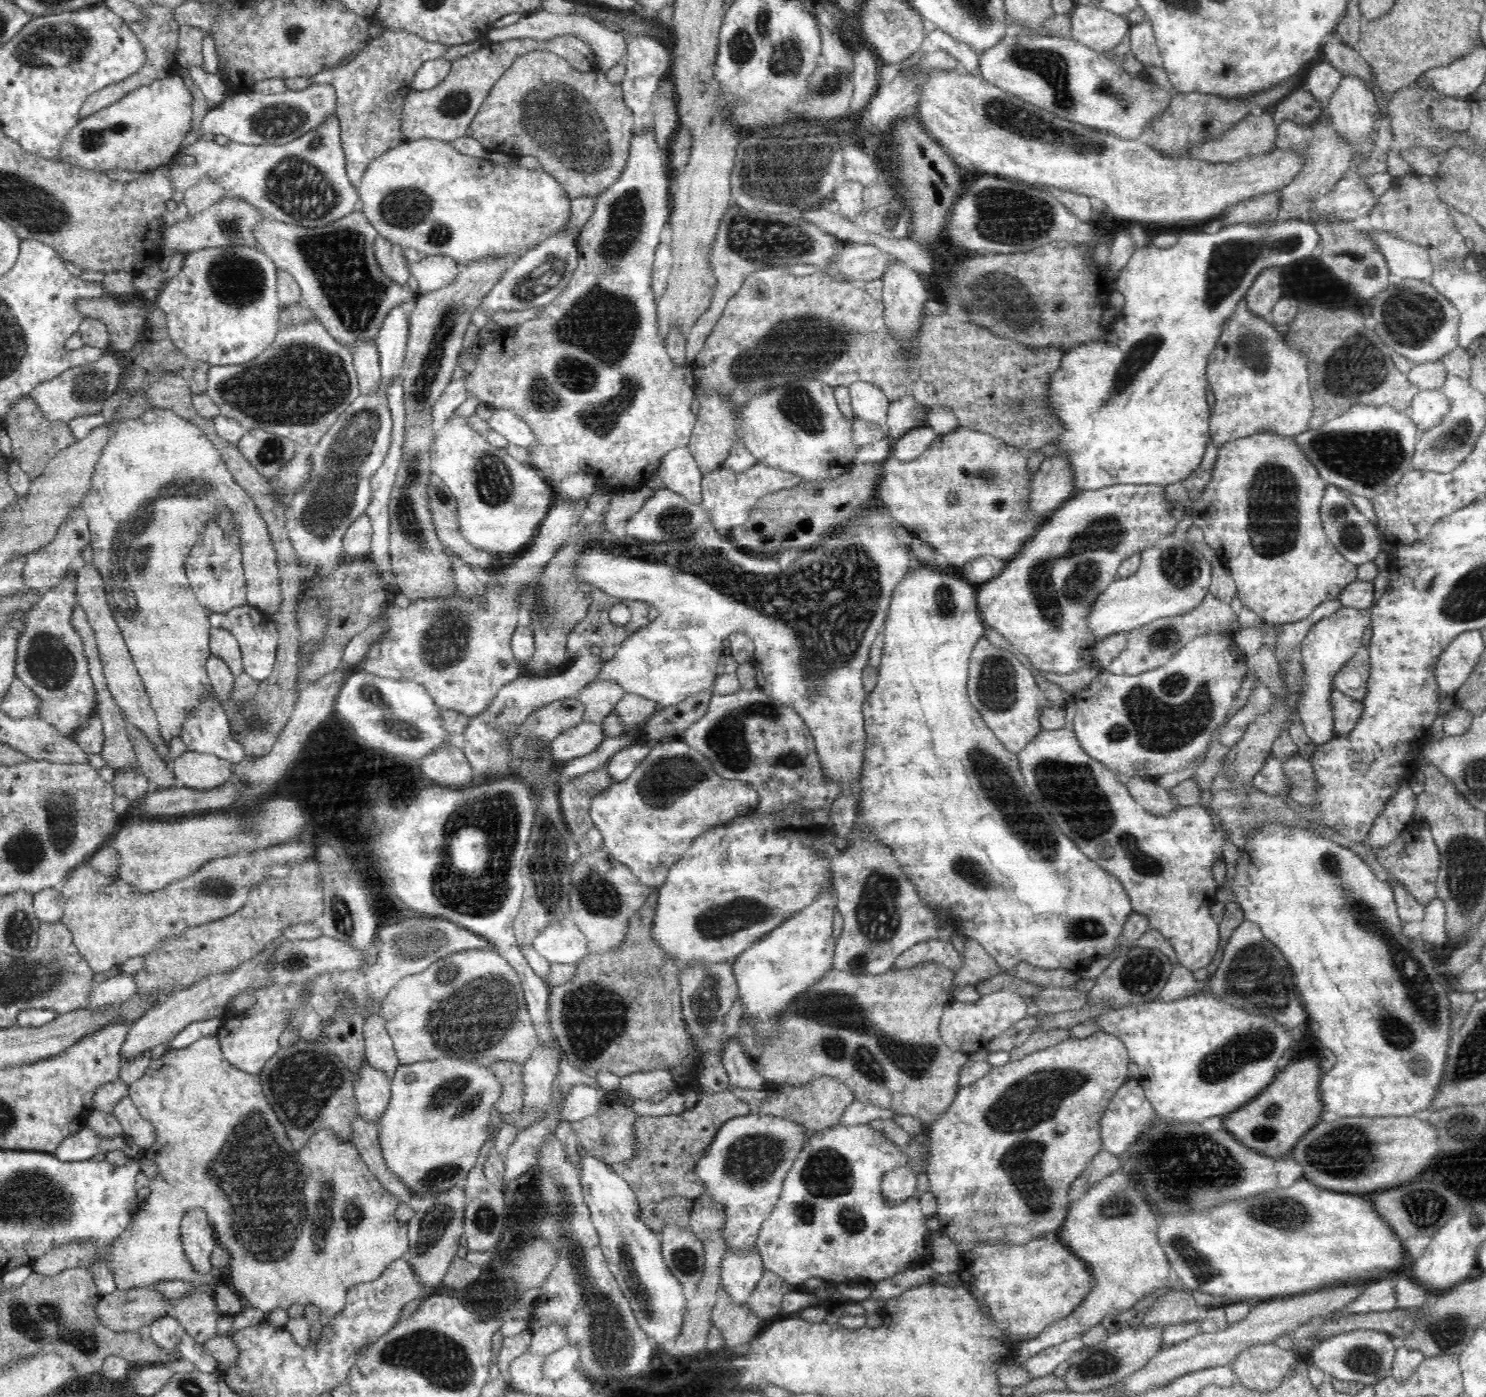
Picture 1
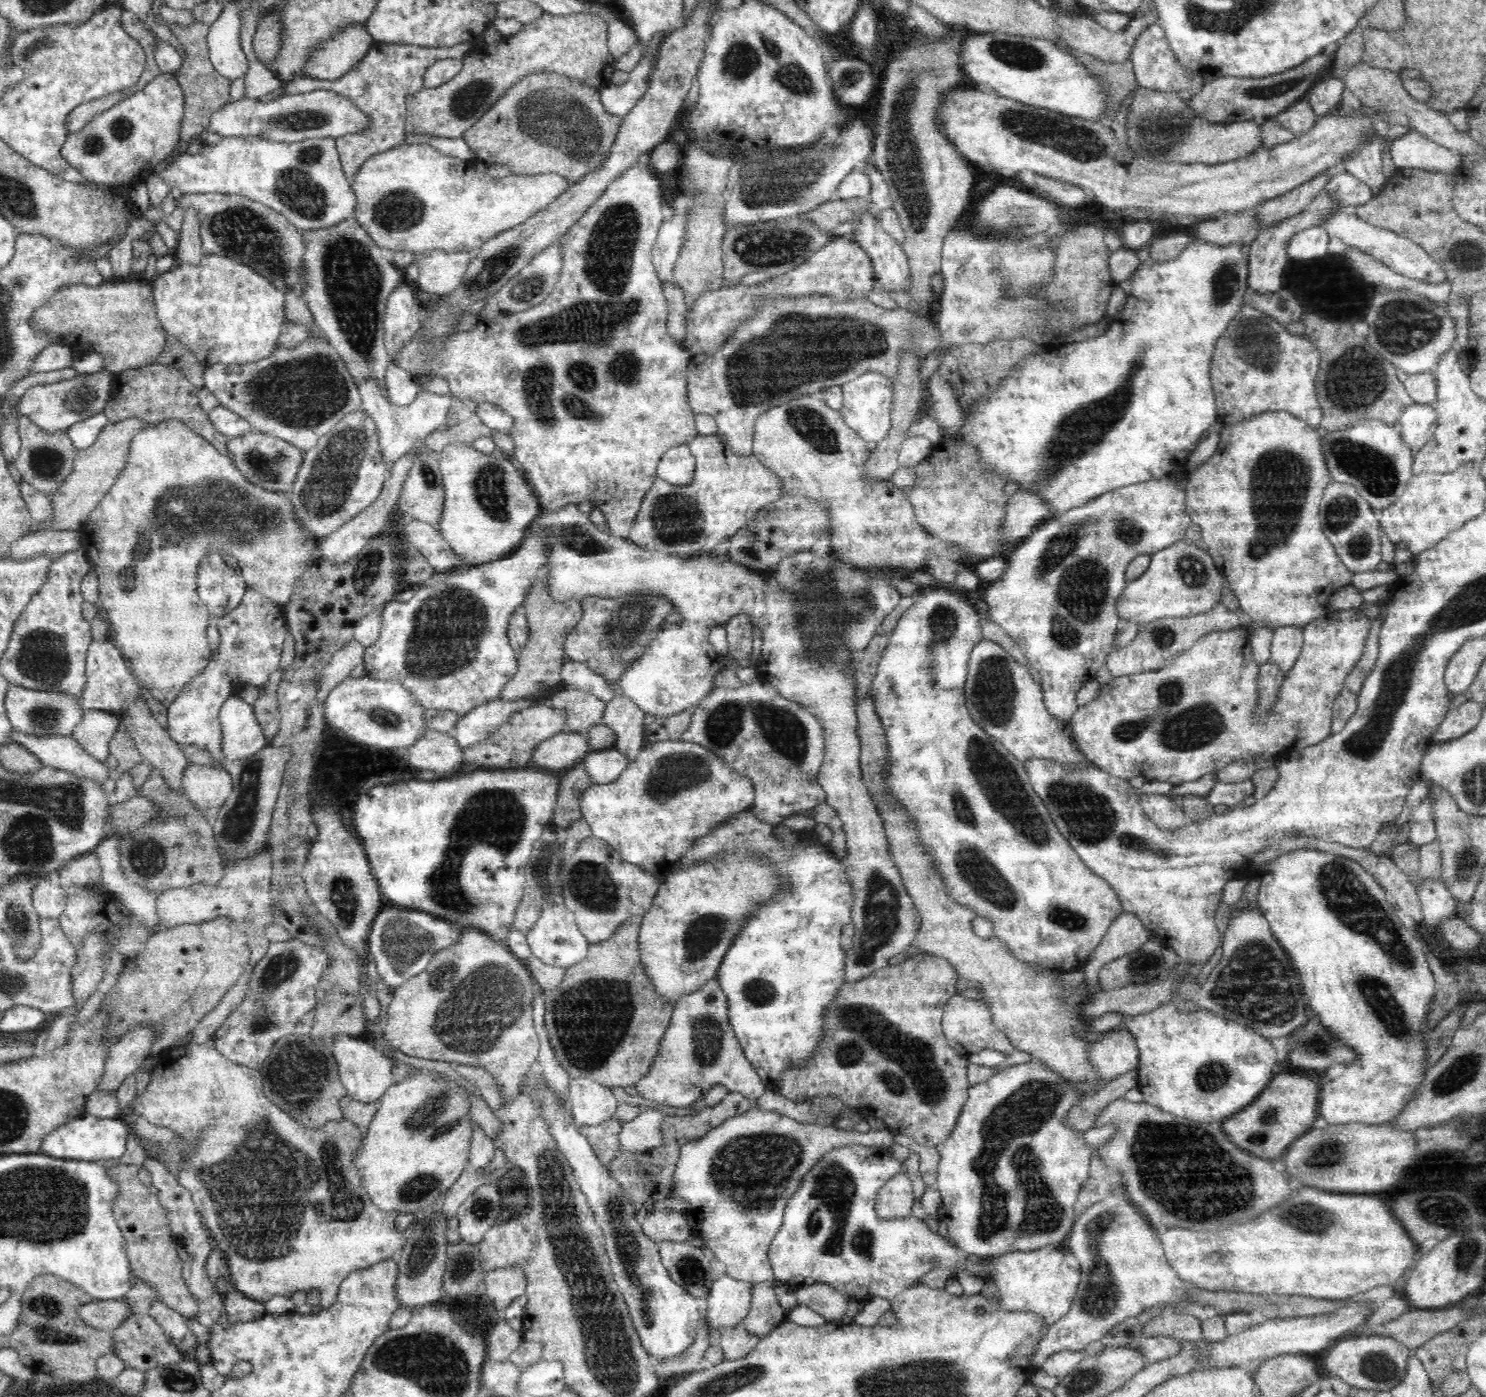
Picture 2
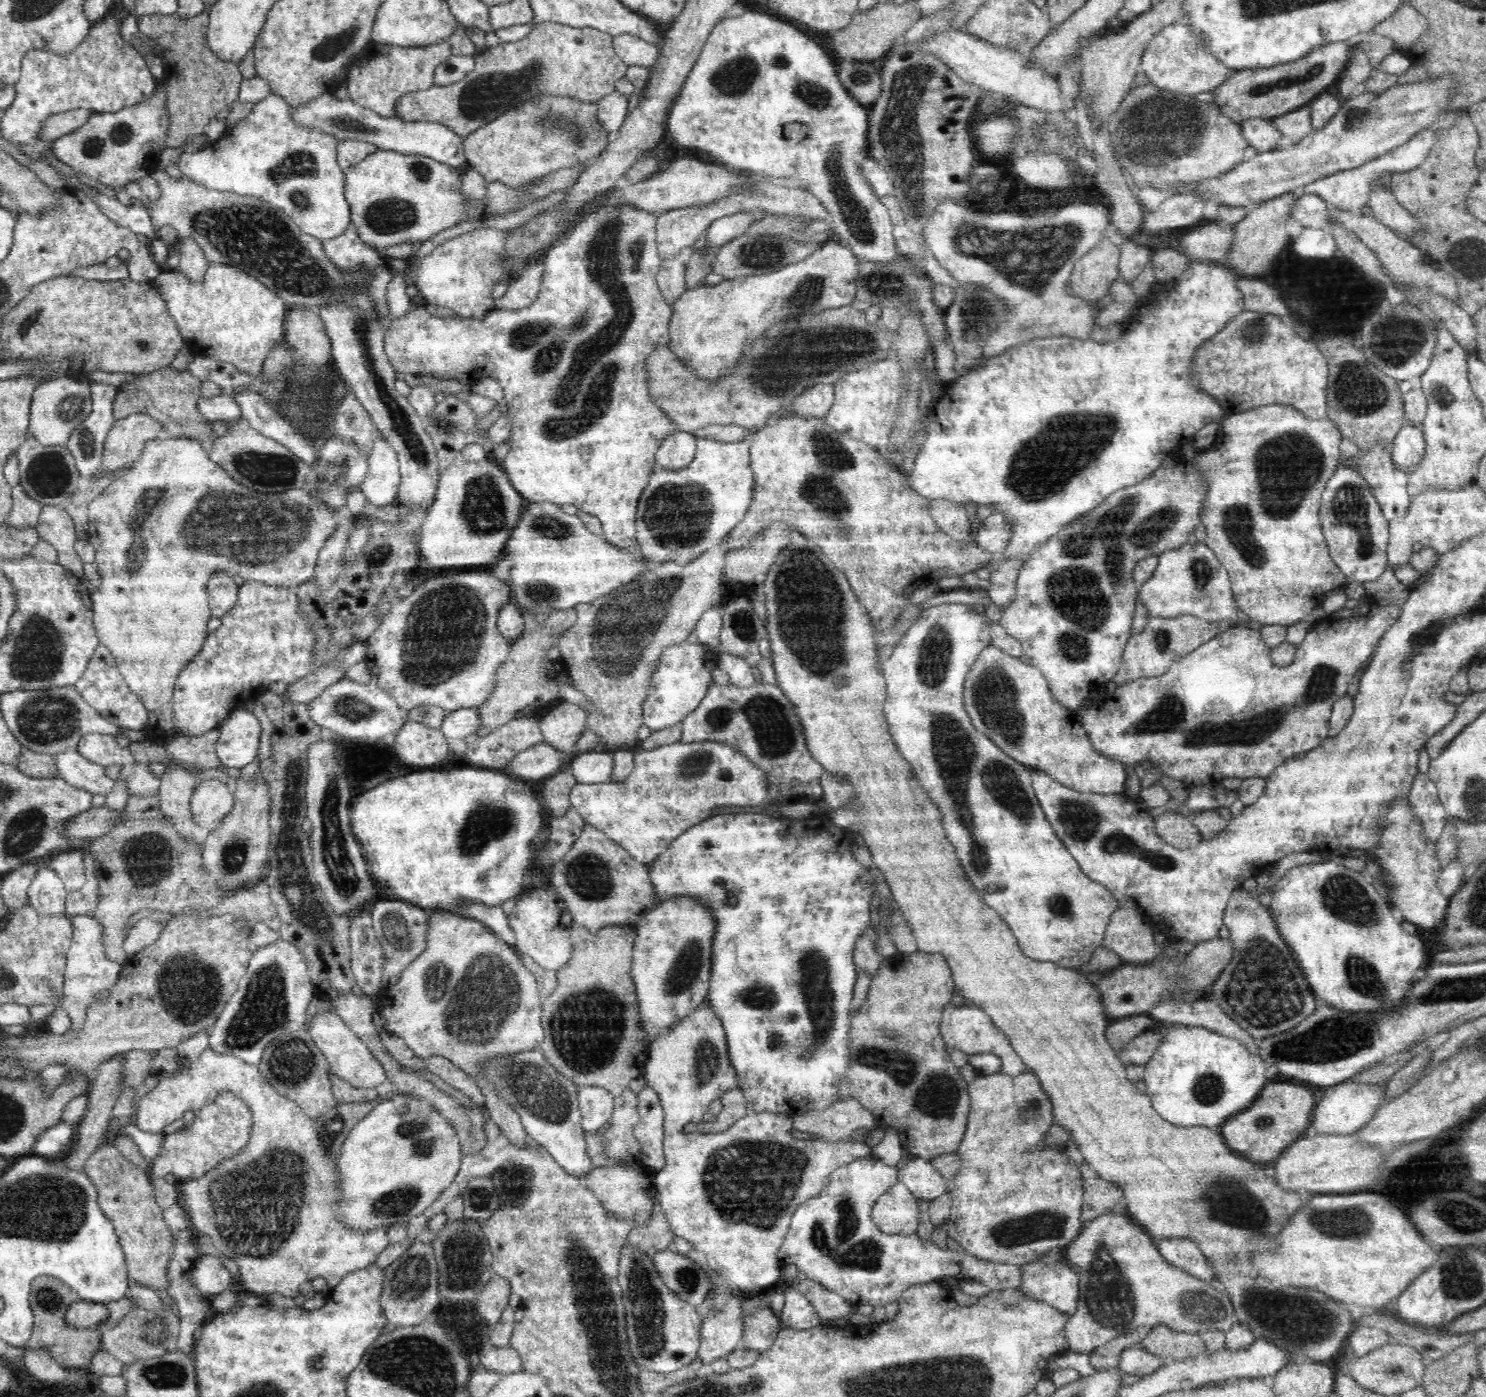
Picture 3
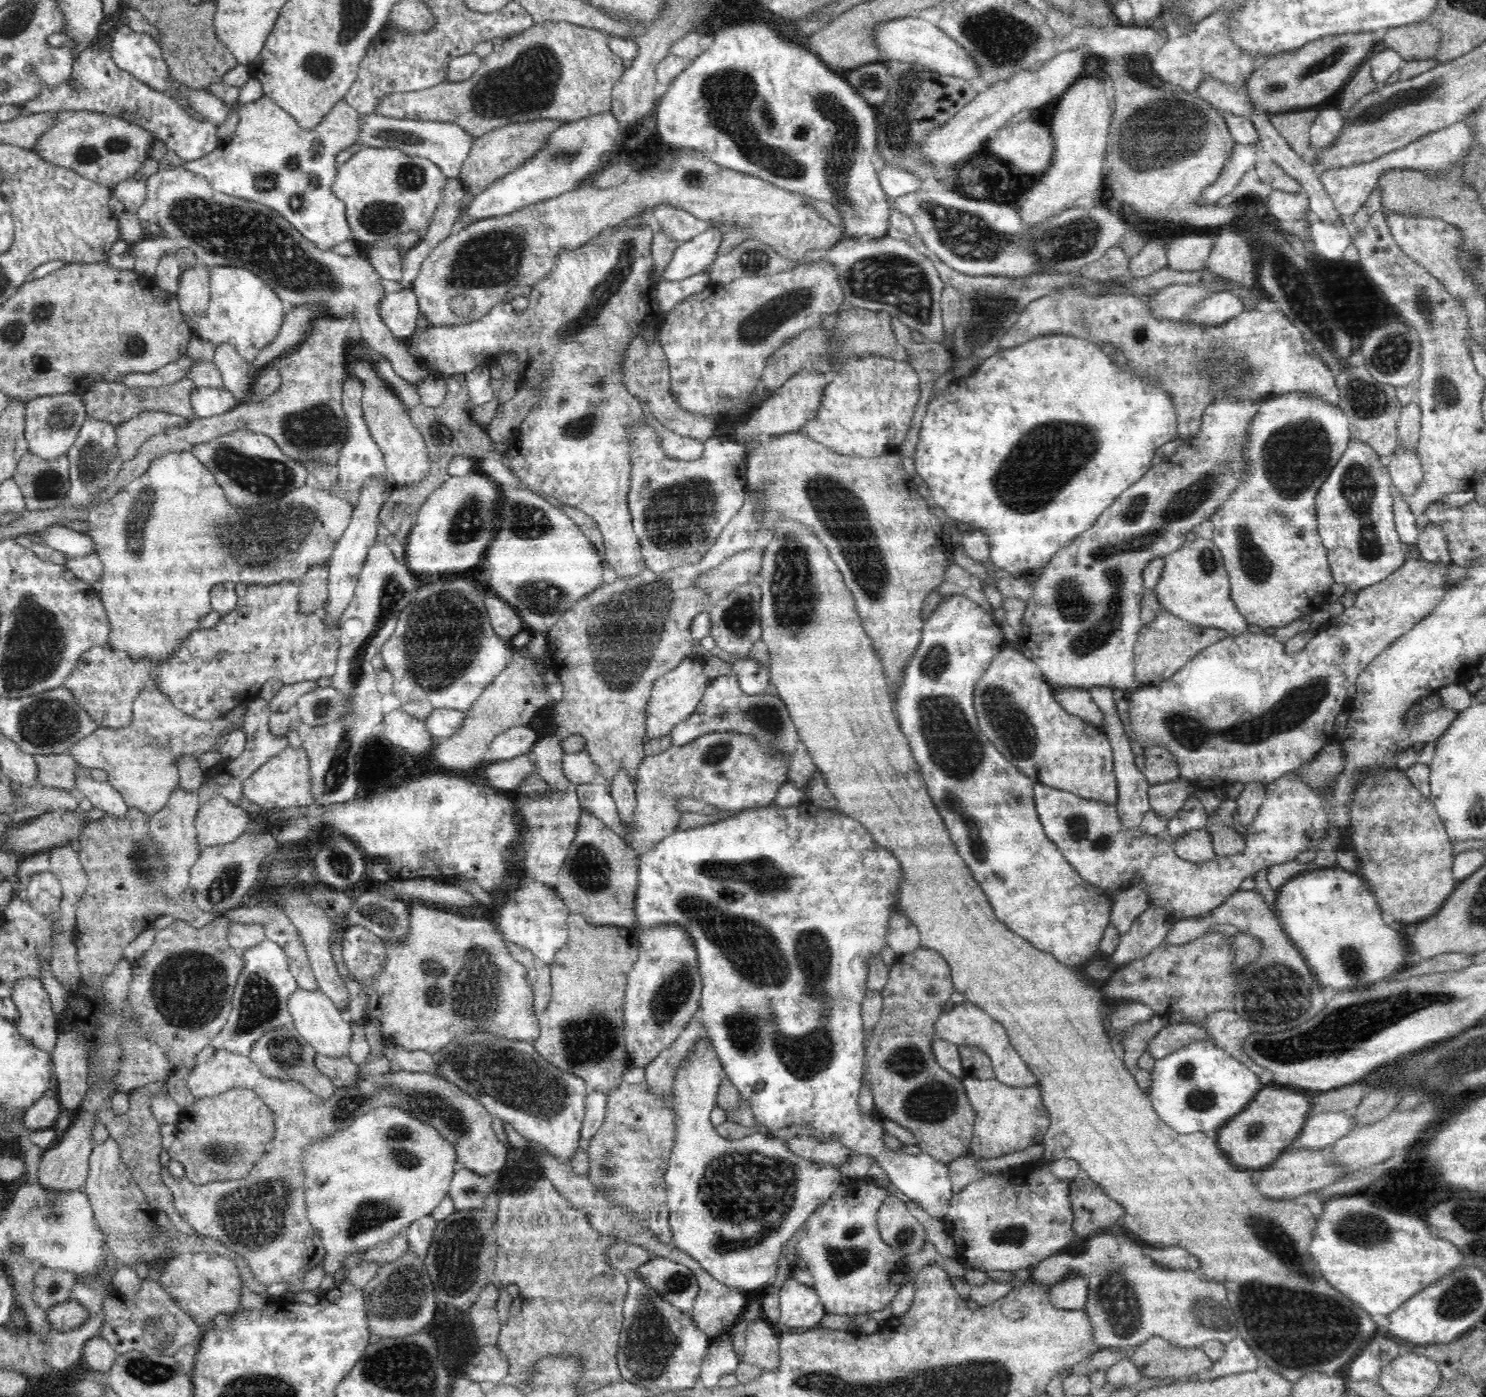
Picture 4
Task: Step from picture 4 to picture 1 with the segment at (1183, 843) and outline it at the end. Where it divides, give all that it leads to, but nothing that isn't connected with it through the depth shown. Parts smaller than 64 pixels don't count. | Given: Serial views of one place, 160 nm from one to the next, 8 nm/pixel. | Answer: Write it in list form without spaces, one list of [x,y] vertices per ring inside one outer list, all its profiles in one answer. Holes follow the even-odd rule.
[[[1130,776],[1126,786],[1134,801],[1154,816],[1168,816],[1179,804],[1172,794],[1155,781],[1143,776]]]

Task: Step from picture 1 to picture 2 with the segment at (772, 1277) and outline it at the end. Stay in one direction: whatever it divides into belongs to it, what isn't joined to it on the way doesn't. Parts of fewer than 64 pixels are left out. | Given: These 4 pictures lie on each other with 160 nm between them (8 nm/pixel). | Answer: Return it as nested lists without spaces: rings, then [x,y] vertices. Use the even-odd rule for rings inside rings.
[[[778,1279],[754,1285],[751,1307],[742,1324],[746,1330],[762,1339],[768,1332],[778,1328],[786,1320],[788,1310],[780,1306],[774,1293]]]

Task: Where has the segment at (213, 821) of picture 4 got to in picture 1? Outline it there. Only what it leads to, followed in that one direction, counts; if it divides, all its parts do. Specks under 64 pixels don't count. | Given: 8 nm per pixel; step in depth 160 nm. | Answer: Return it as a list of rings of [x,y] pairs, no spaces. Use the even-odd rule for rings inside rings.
[[[186,751],[176,757],[172,761],[171,771],[178,786],[194,790],[212,790],[222,786],[226,780],[237,778],[228,760],[194,751]]]

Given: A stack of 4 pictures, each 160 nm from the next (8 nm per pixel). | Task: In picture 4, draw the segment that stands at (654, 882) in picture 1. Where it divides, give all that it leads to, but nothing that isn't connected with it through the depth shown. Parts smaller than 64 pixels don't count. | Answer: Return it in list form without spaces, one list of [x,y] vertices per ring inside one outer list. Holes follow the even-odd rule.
[[[709,732],[699,736],[696,740],[684,746],[670,745],[670,748],[656,756],[645,756],[636,770],[636,798],[637,806],[634,812],[632,824],[622,824],[618,808],[611,800],[610,791],[607,785],[598,780],[588,784],[577,785],[576,792],[580,805],[600,818],[608,828],[620,835],[639,854],[648,852],[655,847],[663,838],[676,831],[682,812],[676,810],[676,802],[682,799],[702,800],[708,805],[717,807],[720,810],[742,810],[752,807],[764,807],[775,803],[775,796],[778,789],[788,780],[788,759],[782,757],[778,749],[768,751],[758,743],[758,739],[752,734],[736,732]]]

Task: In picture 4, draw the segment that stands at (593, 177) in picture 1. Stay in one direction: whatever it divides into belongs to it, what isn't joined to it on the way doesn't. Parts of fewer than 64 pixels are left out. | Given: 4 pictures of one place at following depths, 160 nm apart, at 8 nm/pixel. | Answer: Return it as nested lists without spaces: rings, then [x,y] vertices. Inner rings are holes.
[[[536,119],[526,123],[508,124],[475,137],[472,148],[463,162],[459,180],[472,195],[481,194],[490,184],[500,180],[502,176],[507,176],[509,172],[512,172],[512,169],[518,168],[524,164],[525,160],[534,156],[545,145],[548,135],[564,124],[568,123],[558,120]]]

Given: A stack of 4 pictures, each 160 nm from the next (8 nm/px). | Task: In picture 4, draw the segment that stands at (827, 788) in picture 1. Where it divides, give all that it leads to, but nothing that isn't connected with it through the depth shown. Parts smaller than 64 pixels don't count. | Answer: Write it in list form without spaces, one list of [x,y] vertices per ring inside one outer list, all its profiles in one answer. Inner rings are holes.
[[[730,672],[711,679],[696,710],[671,730],[671,744],[677,747],[684,746],[709,732],[752,734],[768,751],[778,749],[782,757],[788,759],[788,780],[786,781],[794,783],[802,792],[807,792],[807,786],[817,766],[800,740],[786,705],[778,696],[747,695],[738,683],[738,675]]]

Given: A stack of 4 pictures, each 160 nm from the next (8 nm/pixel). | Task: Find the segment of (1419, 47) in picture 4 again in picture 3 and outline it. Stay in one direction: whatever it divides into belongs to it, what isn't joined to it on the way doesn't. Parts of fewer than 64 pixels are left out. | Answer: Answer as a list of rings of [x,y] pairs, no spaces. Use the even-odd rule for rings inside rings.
[[[1409,2],[1398,8],[1396,14],[1384,22],[1376,24],[1373,32],[1393,41],[1398,51],[1410,50],[1420,40],[1420,36],[1428,30],[1428,19],[1422,16]]]

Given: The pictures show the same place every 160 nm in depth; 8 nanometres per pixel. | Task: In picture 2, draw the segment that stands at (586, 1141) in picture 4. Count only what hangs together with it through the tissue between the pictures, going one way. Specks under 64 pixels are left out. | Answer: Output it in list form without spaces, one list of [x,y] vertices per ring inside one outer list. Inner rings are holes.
[[[588,1078],[572,1079],[569,1097],[574,1123],[579,1127],[610,1120],[619,1104],[608,1087]]]

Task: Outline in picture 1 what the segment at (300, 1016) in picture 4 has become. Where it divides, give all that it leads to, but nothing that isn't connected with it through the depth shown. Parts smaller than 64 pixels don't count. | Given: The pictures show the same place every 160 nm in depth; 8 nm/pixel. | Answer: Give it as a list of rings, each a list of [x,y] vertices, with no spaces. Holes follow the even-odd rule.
[[[364,1061],[354,1082],[354,1096],[362,1119],[379,1124],[391,1097],[391,1081]]]

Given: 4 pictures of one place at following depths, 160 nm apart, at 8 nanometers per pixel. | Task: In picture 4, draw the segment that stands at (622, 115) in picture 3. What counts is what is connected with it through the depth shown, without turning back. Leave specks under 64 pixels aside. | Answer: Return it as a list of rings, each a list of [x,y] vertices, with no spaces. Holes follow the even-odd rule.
[[[612,112],[601,113],[595,116],[584,118],[583,120],[568,122],[564,126],[556,128],[554,132],[548,135],[545,145],[534,156],[524,161],[518,168],[512,169],[507,176],[502,176],[494,184],[490,184],[484,192],[476,195],[470,204],[463,210],[463,216],[468,218],[487,219],[493,216],[502,216],[516,212],[521,208],[530,206],[538,201],[548,200],[560,196],[564,192],[571,192],[577,189],[577,185],[582,182],[587,174],[596,171],[600,158],[610,152],[616,143],[621,140],[620,123]]]

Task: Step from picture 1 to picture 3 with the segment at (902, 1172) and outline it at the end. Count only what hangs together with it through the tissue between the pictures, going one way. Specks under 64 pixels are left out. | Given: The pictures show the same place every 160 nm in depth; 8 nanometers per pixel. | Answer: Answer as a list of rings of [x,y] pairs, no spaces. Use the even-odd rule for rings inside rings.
[[[898,1181],[874,1204],[873,1221],[884,1233],[910,1236],[920,1226],[919,1201],[903,1182]]]

